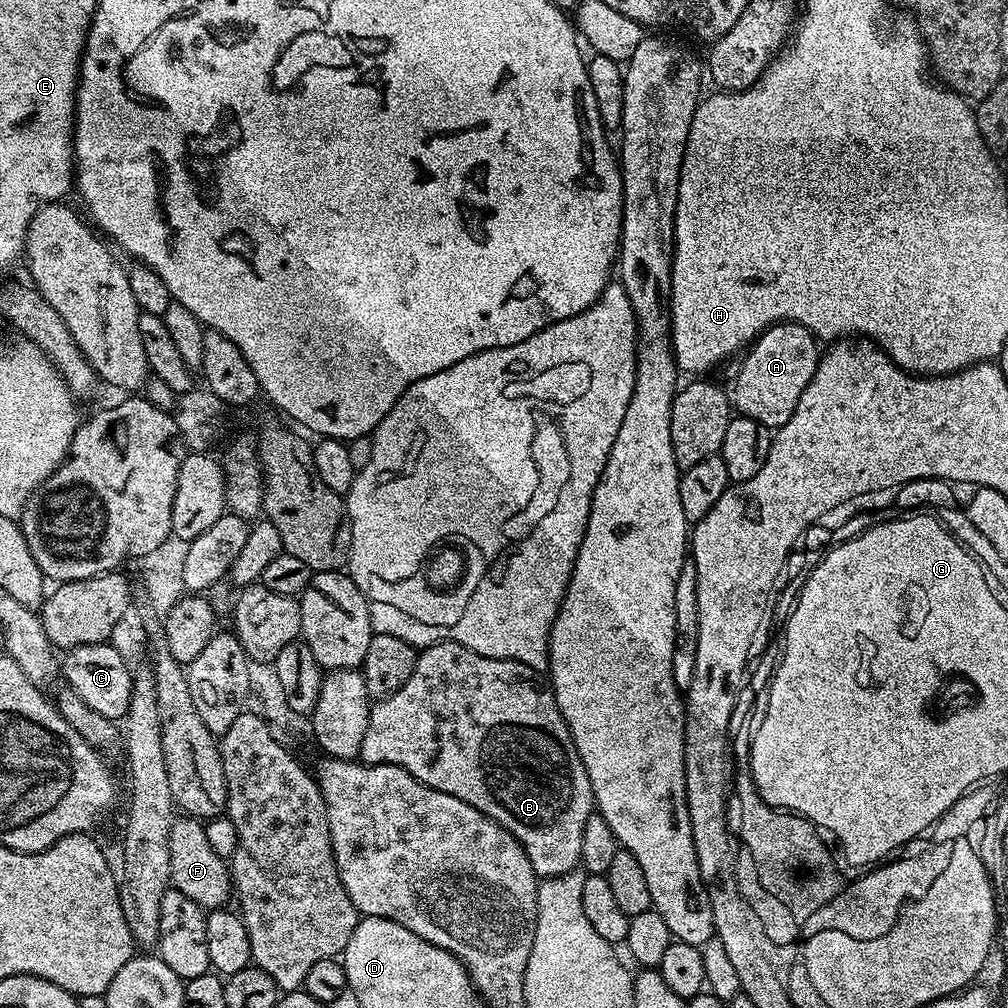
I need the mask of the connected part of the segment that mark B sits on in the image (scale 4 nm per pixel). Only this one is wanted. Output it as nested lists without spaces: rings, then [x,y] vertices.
[[[449,640],[440,644],[430,644],[417,655],[414,674],[406,678],[406,682],[394,694],[377,700],[368,709],[368,725],[366,738],[362,738],[359,759],[366,764],[393,764],[406,770],[418,782],[430,786],[434,790],[442,790],[442,794],[450,794],[454,798],[462,798],[474,810],[486,814],[498,826],[506,829],[512,837],[526,850],[526,858],[530,858],[530,866],[535,870],[537,877],[547,878],[561,876],[573,871],[580,864],[582,854],[582,830],[586,830],[586,818],[594,814],[594,801],[590,778],[586,774],[586,766],[574,746],[574,738],[558,710],[556,695],[552,693],[549,681],[541,673],[535,672],[517,660],[499,660],[486,658],[474,650]]]

